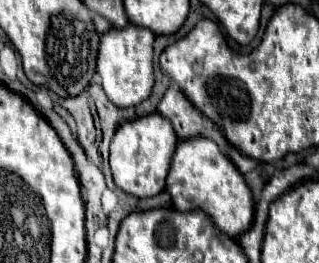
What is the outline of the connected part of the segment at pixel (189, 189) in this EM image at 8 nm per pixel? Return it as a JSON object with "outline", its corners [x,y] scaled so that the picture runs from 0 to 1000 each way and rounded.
{"outline":[[[646,521],[571,529],[558,544],[520,673],[520,726],[539,741],[539,772],[558,802],[633,795],[671,825],[677,863],[690,863],[690,878],[721,901],[759,894],[796,825],[790,734],[765,673],[746,658],[734,620],[683,574],[677,544]]]}

